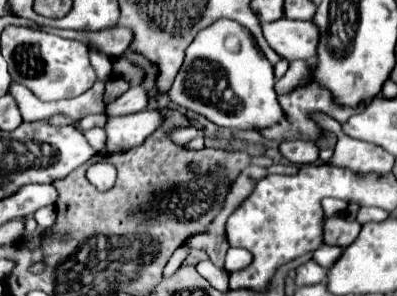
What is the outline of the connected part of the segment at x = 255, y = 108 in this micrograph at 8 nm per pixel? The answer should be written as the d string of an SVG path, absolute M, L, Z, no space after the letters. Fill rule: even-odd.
M219 19L199 31L185 49L183 65L169 91L173 103L207 117L219 127L269 127L283 121L277 93L273 89L273 65L257 49L249 29L231 19Z

